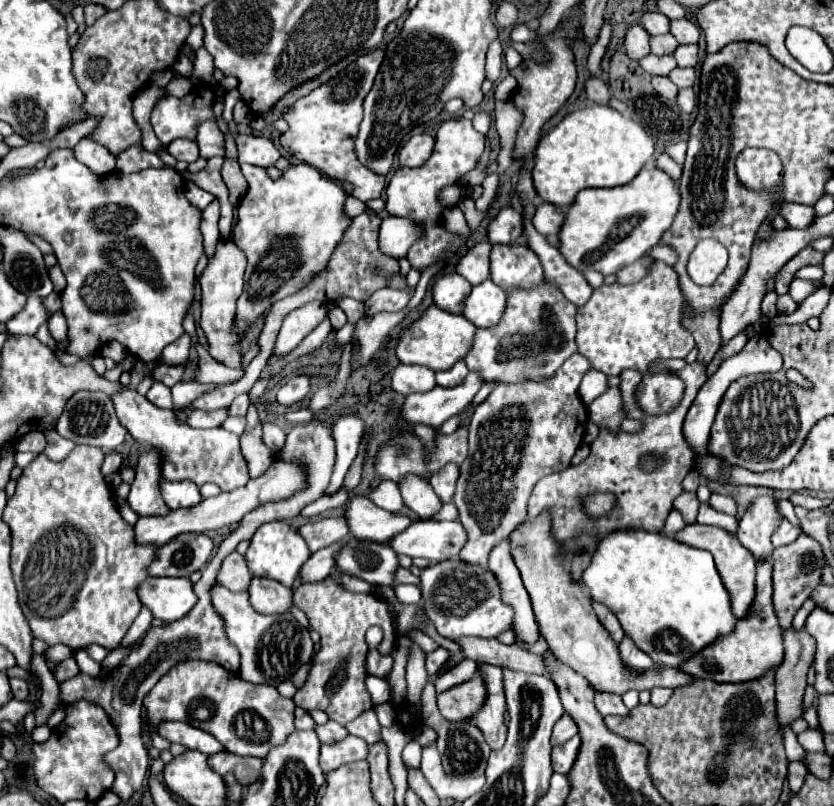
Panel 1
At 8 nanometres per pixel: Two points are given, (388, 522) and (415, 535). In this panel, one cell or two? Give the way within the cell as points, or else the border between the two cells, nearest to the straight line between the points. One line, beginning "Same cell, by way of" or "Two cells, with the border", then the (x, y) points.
Two cells, with the border (389, 544), (397, 535), (400, 535), (403, 531), (406, 531), (407, 527), (410, 527), (413, 523), (416, 523), (418, 520)

